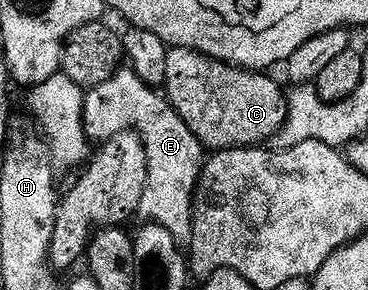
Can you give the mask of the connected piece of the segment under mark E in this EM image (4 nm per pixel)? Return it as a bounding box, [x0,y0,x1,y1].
[83,68,206,245]

